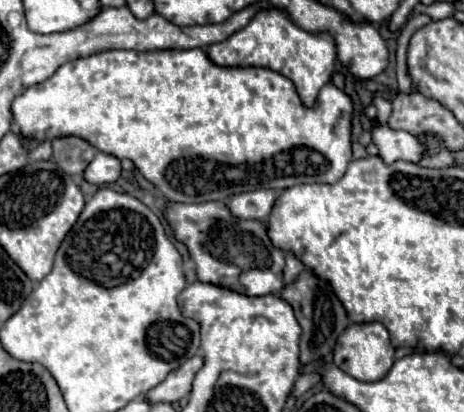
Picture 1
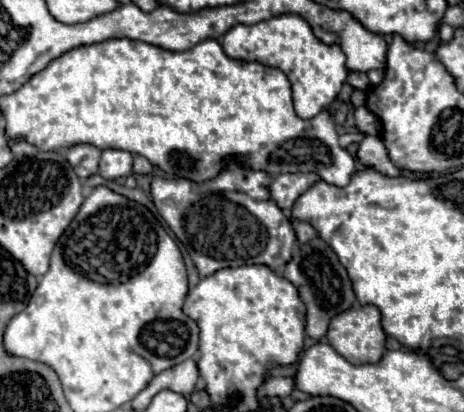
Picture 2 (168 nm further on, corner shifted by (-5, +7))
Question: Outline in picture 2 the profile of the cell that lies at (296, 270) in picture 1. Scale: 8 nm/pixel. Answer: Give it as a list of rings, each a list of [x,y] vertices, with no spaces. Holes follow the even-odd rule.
[[[292,220],[292,224],[294,224],[294,230],[296,230],[296,236],[298,236],[298,242],[300,244],[304,244],[304,242],[308,242],[312,236],[316,236],[316,230],[314,230],[314,226],[312,224],[308,224],[308,222],[296,222],[296,220]]]

